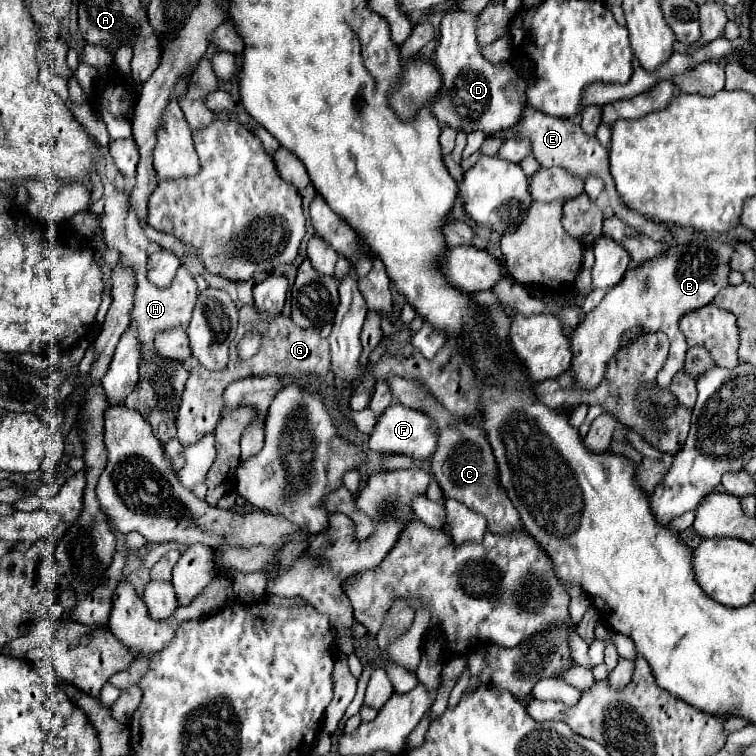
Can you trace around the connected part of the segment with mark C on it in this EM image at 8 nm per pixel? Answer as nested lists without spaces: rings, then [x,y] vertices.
[[[436,405],[430,411],[430,417],[440,427],[438,449],[432,457],[432,473],[440,483],[444,497],[452,497],[466,507],[482,513],[488,521],[488,531],[507,535],[509,533],[524,533],[524,525],[518,509],[512,505],[504,487],[500,485],[496,457],[486,439],[486,433],[470,423],[452,423],[448,425],[448,411],[442,405]]]

